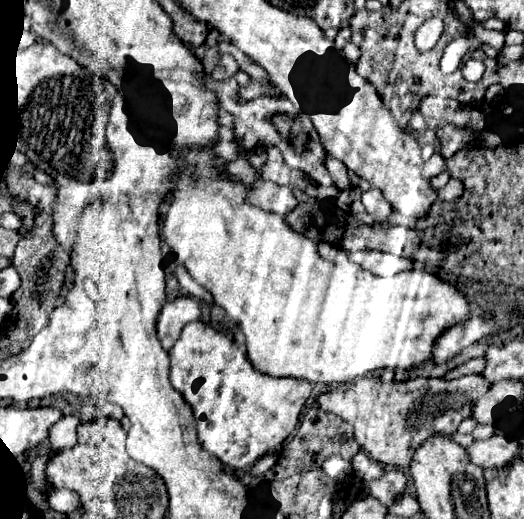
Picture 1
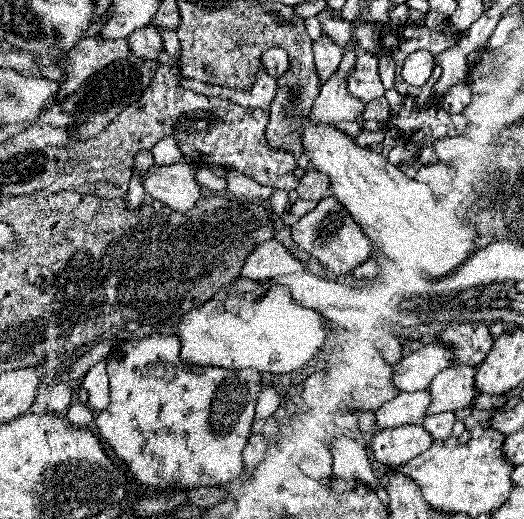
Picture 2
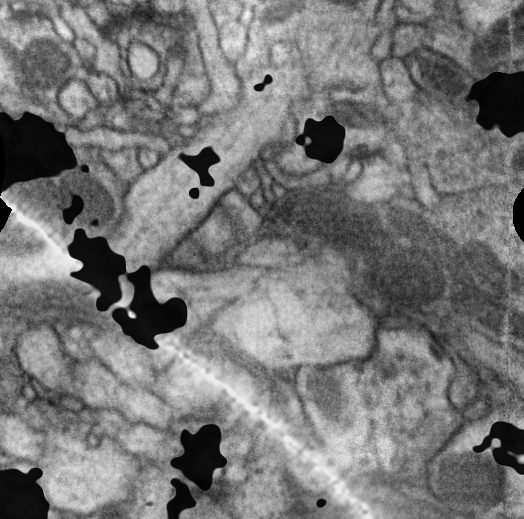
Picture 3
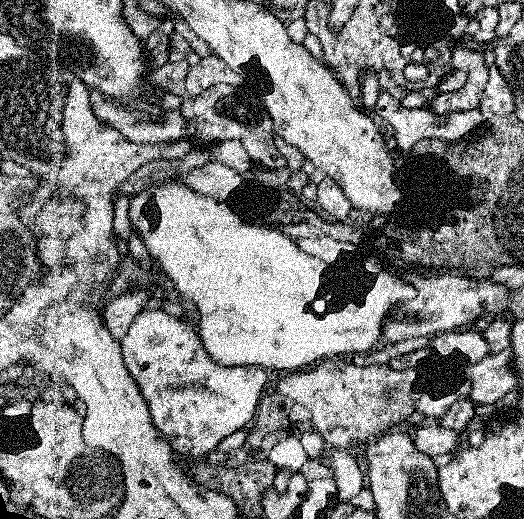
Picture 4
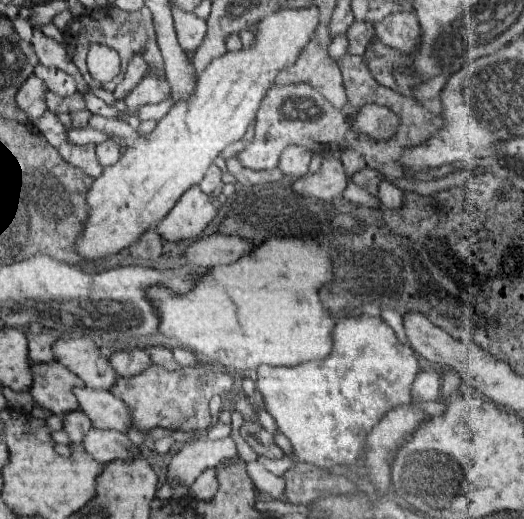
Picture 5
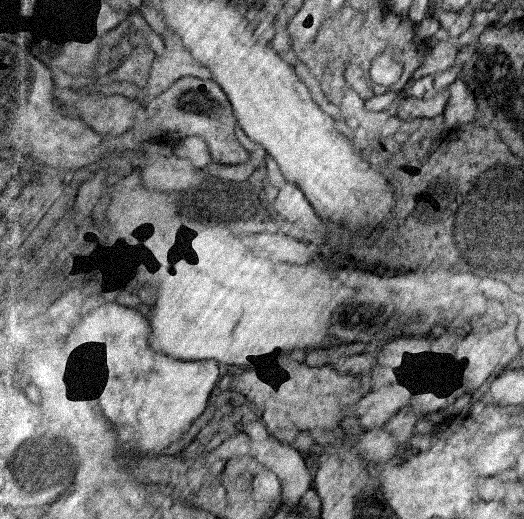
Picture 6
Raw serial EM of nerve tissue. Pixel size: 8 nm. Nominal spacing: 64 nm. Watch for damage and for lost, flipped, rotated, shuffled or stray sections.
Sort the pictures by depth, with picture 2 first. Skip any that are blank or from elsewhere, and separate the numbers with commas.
2, 3, 5, 6, 4, 1

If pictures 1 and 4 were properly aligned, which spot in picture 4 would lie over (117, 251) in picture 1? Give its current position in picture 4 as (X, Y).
(73, 236)

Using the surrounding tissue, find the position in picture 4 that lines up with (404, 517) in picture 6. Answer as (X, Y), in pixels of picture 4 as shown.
(458, 513)

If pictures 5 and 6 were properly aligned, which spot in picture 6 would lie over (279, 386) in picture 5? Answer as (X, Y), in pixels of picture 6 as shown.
(196, 380)

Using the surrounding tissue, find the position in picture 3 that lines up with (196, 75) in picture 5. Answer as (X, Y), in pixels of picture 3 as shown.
(237, 77)

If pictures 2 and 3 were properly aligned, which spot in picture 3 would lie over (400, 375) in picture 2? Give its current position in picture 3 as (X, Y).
(158, 376)

